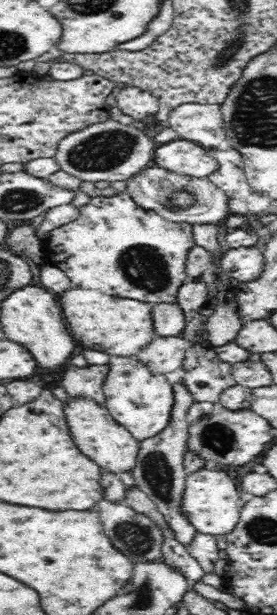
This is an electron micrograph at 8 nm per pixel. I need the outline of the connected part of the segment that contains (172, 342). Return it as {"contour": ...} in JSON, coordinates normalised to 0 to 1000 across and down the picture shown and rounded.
{"contour":[[[570,545],[498,576],[505,589],[570,608],[635,605],[679,577],[686,558],[657,546]]]}

